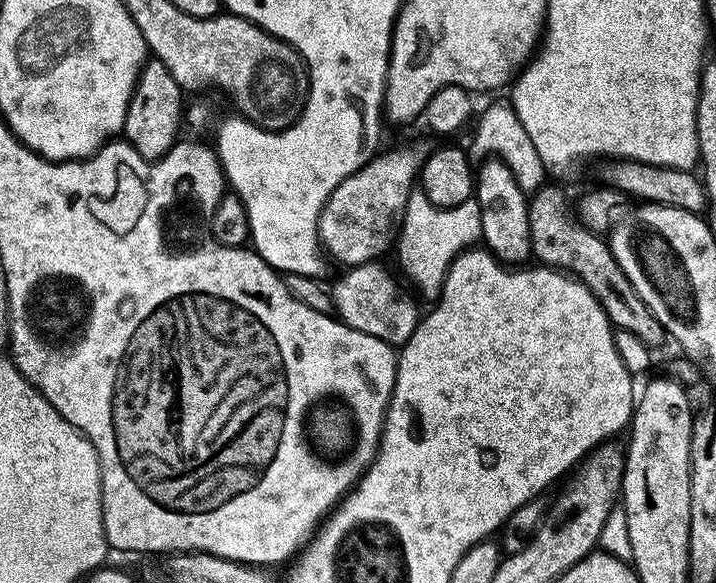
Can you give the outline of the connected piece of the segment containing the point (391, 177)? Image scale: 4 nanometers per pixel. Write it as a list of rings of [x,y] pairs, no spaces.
[[[396,148],[393,152],[384,152],[381,156],[373,155],[364,168],[354,173],[349,180],[342,182],[321,214],[320,238],[327,255],[334,258],[337,256],[344,264],[351,266],[368,266],[376,260],[388,247],[393,247],[398,236],[398,229],[401,227],[404,216],[410,209],[408,199],[413,199],[412,187],[417,187],[421,179],[421,169],[425,163],[425,157],[420,157],[416,148]]]

